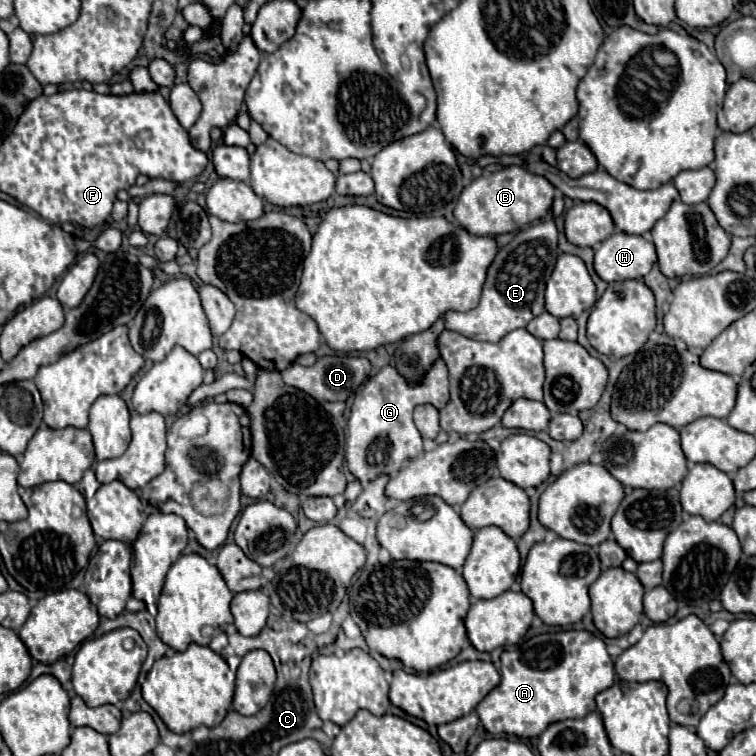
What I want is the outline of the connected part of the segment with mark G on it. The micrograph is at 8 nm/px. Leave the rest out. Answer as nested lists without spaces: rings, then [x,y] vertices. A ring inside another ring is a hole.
[[[441,358],[417,380],[409,382],[395,366],[381,368],[371,376],[363,390],[355,396],[349,412],[347,432],[347,466],[355,478],[377,478],[379,474],[395,472],[405,460],[411,460],[423,452],[423,438],[413,424],[413,408],[419,404],[431,404],[437,410],[449,402],[449,372]]]

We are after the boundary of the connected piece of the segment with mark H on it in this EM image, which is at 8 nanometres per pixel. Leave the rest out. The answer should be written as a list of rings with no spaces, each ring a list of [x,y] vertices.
[[[615,232],[607,240],[603,240],[601,246],[595,250],[593,266],[601,280],[617,282],[627,278],[643,278],[653,268],[655,262],[657,262],[657,256],[655,256],[653,242],[647,242],[643,236],[629,236],[625,232]]]

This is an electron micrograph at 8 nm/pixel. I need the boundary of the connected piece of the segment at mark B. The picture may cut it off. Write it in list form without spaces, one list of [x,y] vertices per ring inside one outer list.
[[[509,166],[489,176],[475,178],[469,186],[465,186],[453,214],[455,214],[455,220],[469,234],[497,236],[497,234],[521,230],[523,226],[535,220],[541,220],[551,210],[553,194],[555,194],[555,188],[547,178],[533,174],[523,166]]]

